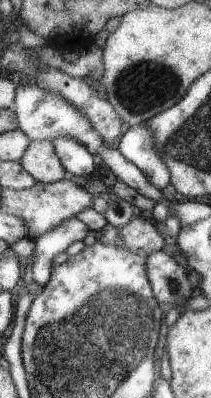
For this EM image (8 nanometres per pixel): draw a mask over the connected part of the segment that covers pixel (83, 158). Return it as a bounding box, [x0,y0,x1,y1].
[51,137,98,178]

